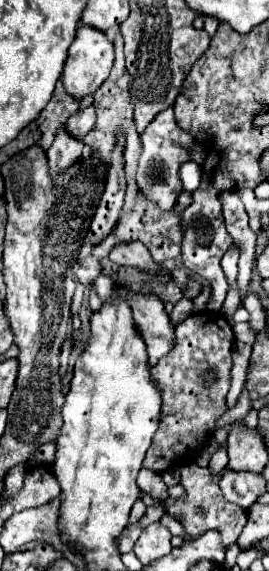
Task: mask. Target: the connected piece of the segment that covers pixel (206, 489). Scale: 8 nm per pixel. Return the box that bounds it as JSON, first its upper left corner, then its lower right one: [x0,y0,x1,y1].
[172,464,248,546]

